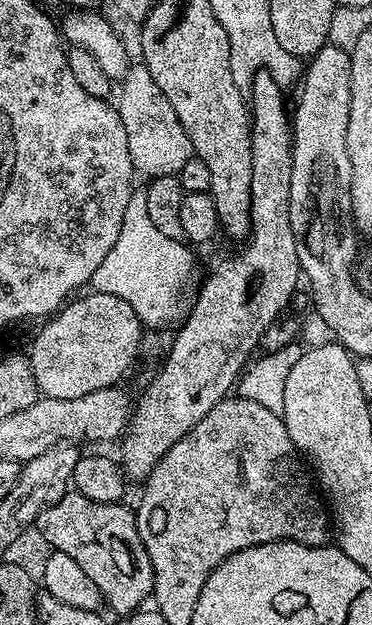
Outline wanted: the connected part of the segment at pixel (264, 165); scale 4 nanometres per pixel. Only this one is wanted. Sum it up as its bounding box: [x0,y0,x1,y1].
[117,70,301,480]

